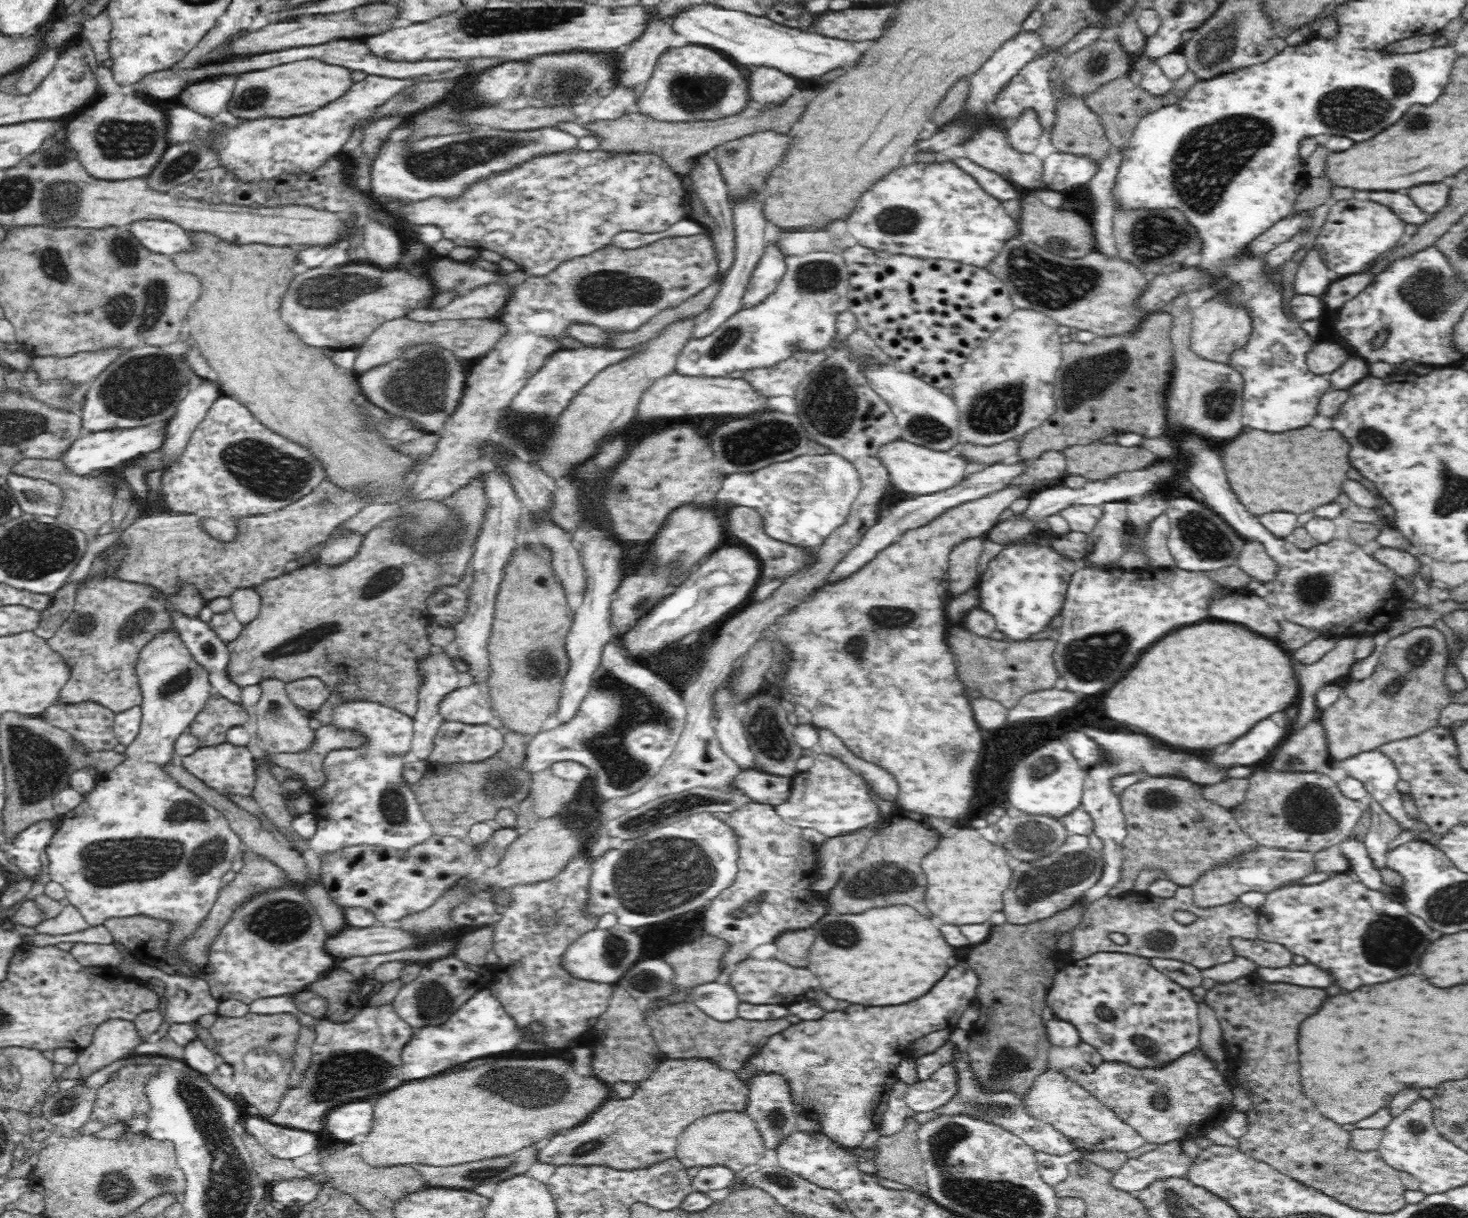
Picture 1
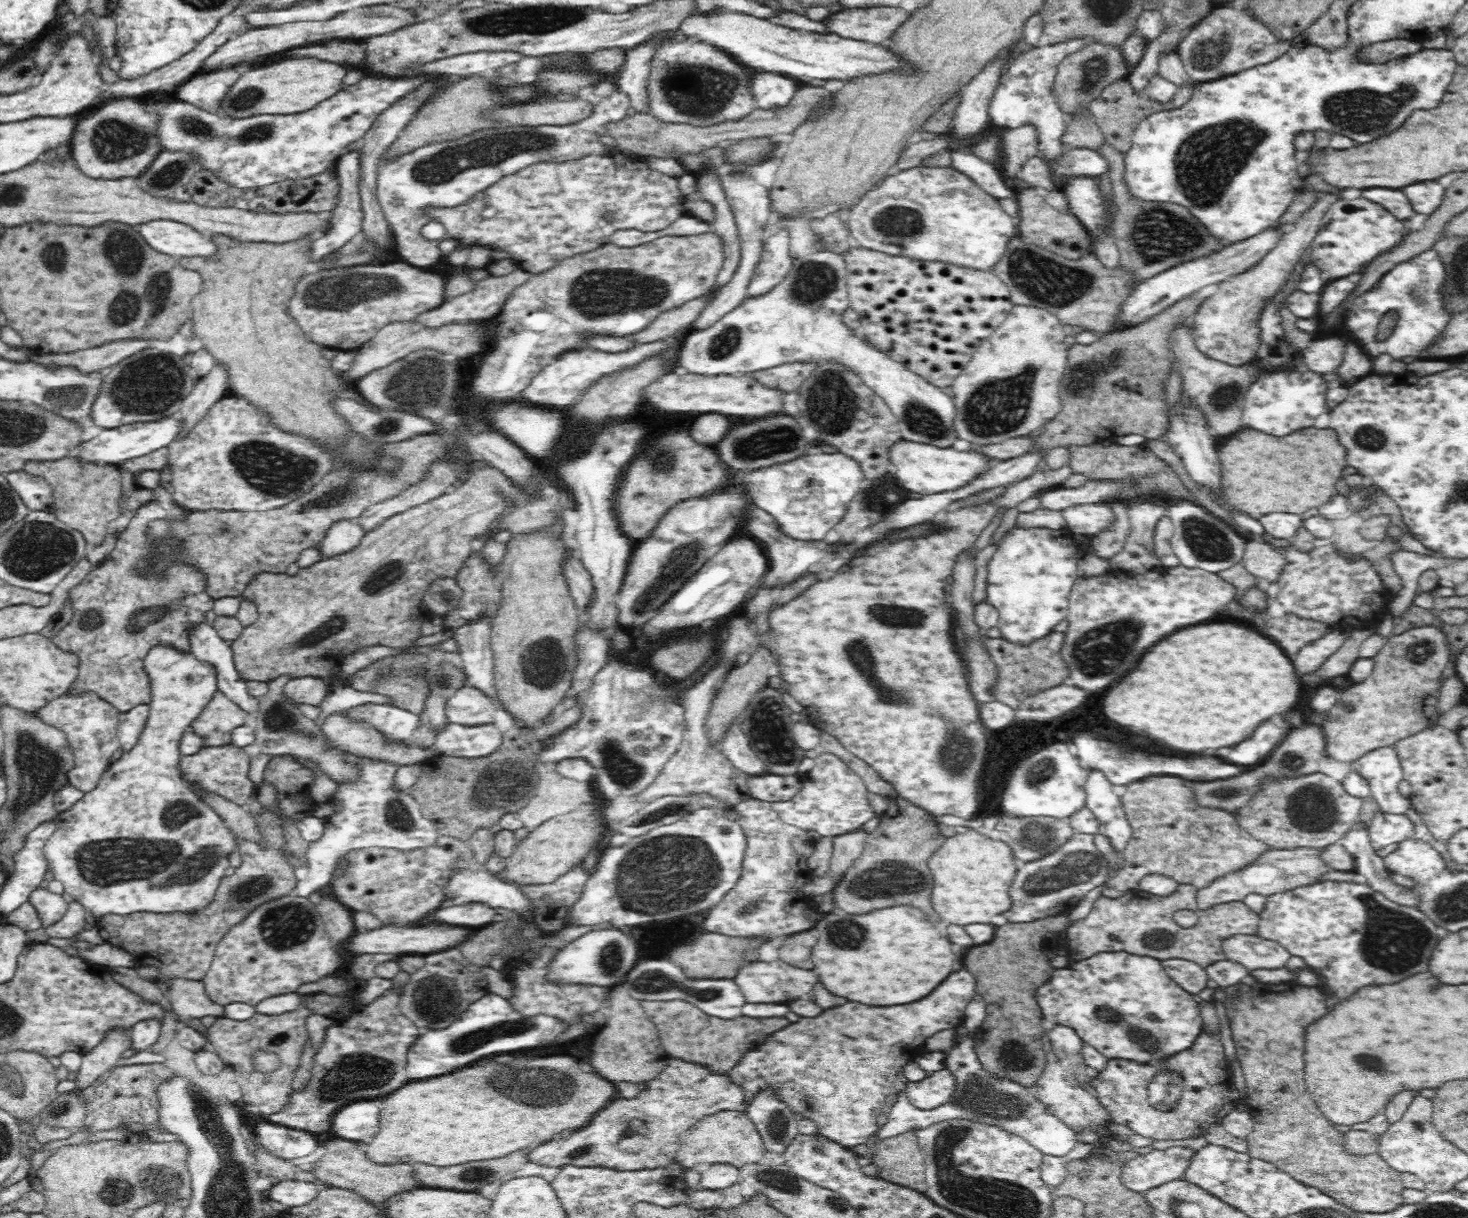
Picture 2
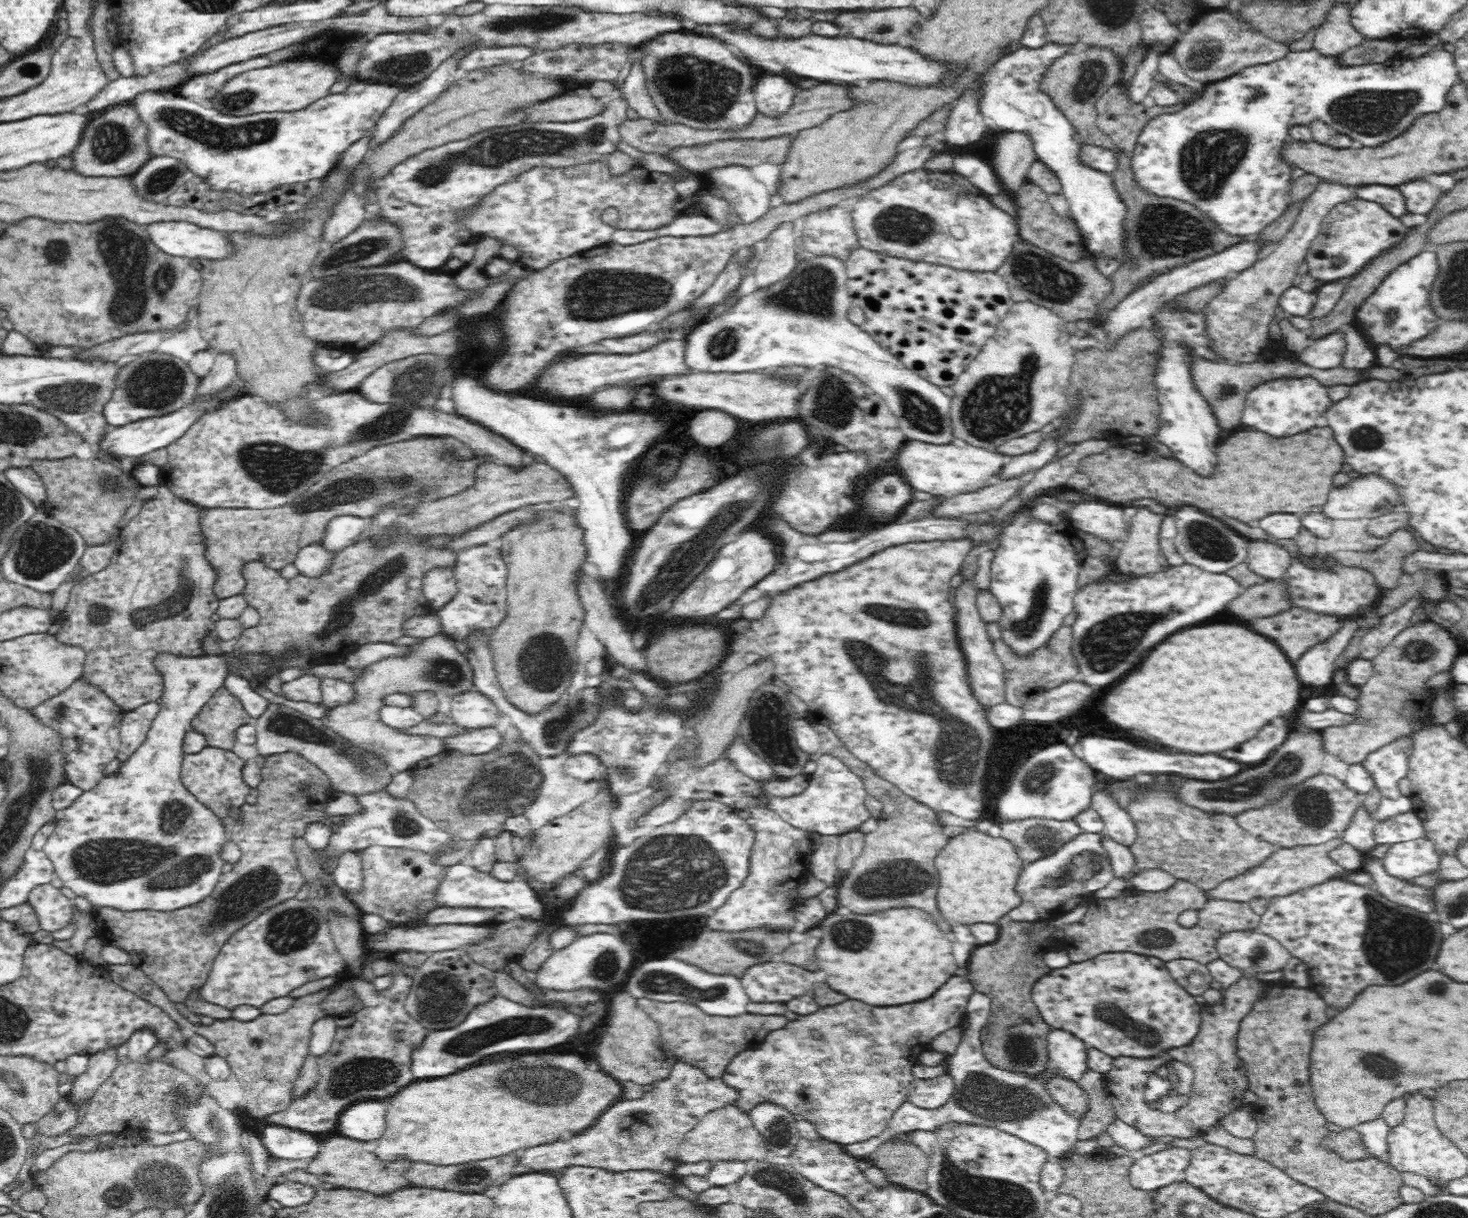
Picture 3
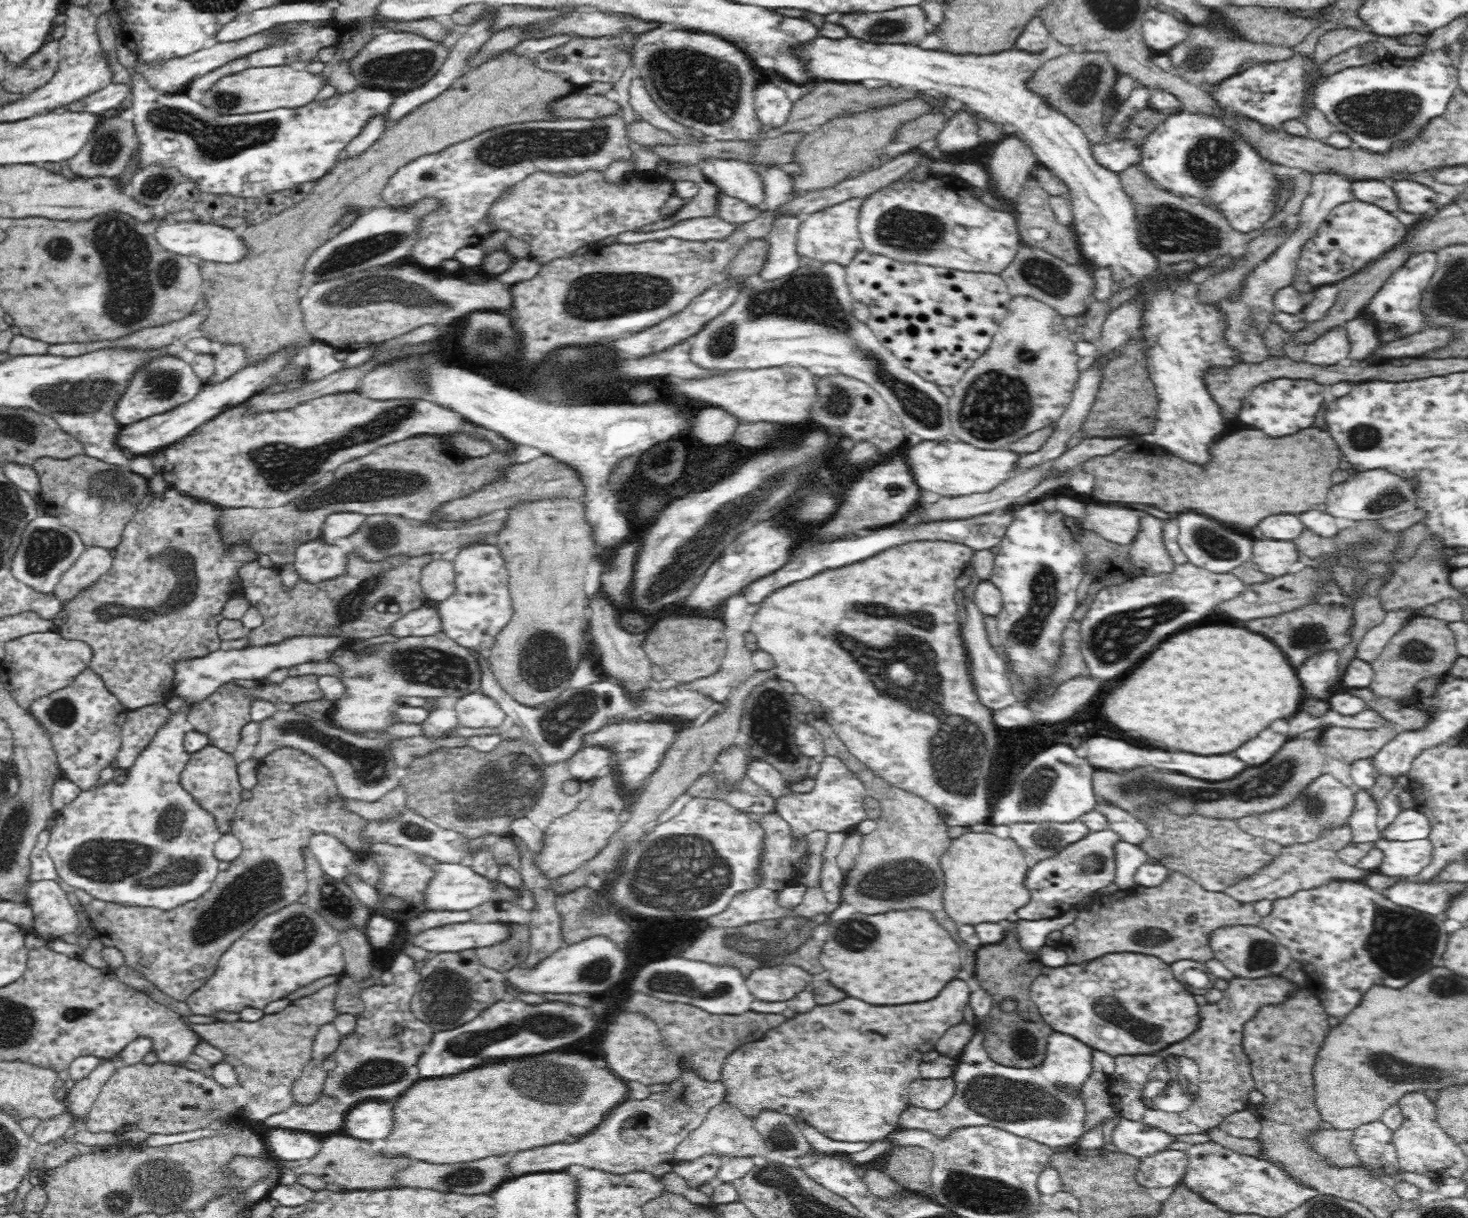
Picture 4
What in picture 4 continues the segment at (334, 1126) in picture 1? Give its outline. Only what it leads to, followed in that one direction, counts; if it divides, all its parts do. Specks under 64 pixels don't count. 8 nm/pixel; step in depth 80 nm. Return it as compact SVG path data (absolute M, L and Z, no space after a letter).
M362 1102L344 1116L340 1132L358 1140L386 1138L390 1132L390 1102Z

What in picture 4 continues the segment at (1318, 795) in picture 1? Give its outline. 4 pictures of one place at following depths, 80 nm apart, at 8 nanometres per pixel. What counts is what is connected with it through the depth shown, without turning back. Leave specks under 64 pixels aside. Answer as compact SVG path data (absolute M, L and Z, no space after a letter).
M1321 774L1310 781L1286 805L1268 812L1250 813L1237 819L1241 830L1254 837L1260 837L1282 847L1292 844L1306 844L1323 840L1329 831L1347 824L1356 804L1356 791L1348 788L1329 774Z

